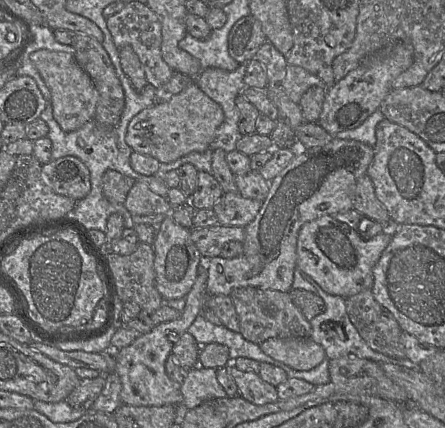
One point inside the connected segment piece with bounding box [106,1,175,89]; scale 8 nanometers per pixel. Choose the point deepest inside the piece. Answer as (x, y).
(136, 25)

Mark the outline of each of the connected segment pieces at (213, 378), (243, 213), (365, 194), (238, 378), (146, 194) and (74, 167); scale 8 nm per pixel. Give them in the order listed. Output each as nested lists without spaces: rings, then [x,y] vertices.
[[[201,366],[186,371],[180,390],[183,404],[188,409],[196,408],[208,400],[227,396],[217,380],[217,369]]]
[[[227,192],[214,205],[219,224],[231,227],[246,227],[258,215],[263,201],[244,198],[239,192]]]
[[[368,174],[360,178],[353,192],[353,206],[362,215],[384,224],[392,222],[389,213],[377,199],[374,185]]]
[[[233,364],[227,367],[238,386],[240,396],[247,401],[256,405],[265,405],[279,400],[277,388],[264,381],[257,373],[243,372]]]
[[[136,181],[129,191],[124,206],[131,215],[139,216],[169,215],[173,210],[172,205],[166,198],[155,194],[144,182],[139,181]]]
[[[65,156],[42,165],[43,180],[55,193],[76,201],[89,194],[90,171],[79,158]]]

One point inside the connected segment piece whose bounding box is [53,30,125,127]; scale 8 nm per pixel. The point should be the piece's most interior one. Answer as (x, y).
(90, 55)

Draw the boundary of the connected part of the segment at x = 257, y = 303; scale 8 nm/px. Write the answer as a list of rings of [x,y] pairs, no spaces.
[[[256,287],[235,289],[231,294],[239,320],[240,333],[248,341],[262,344],[264,341],[277,339],[310,338],[312,327],[302,312],[292,302],[289,293]]]

